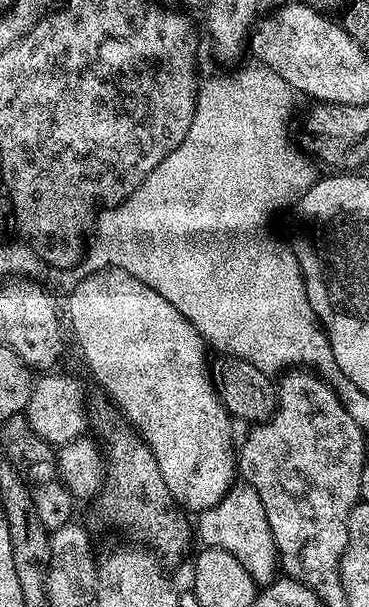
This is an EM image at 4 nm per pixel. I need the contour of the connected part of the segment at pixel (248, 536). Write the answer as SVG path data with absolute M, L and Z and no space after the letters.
M243 482L233 483L219 502L210 506L205 512L199 513L198 520L200 520L200 536L204 539L203 543L207 547L221 548L234 554L234 558L238 558L238 562L242 562L242 566L246 566L246 570L252 575L252 580L257 586L271 584L273 580L277 579L276 547L274 538L270 534L270 524L266 522L266 510L262 506L262 498L258 498L258 490L254 490L249 484Z

